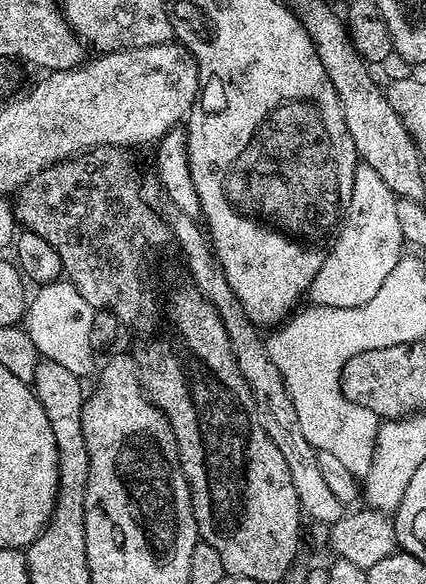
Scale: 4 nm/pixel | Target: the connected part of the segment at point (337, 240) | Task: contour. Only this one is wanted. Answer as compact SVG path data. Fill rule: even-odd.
M361 163L355 169L353 195L347 212L327 250L325 263L321 263L321 271L317 271L311 283L310 304L355 307L368 301L381 288L381 283L385 283L389 271L397 267L404 253L395 193L385 187L385 179L381 179L373 167Z

